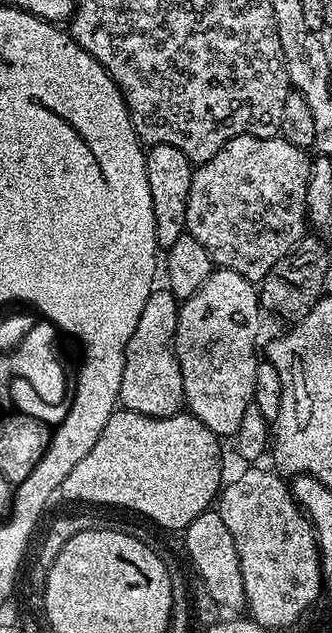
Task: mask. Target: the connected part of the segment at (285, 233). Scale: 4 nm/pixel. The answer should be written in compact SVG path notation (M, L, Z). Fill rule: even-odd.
M238 135L232 141L225 143L220 149L220 153L216 153L216 157L212 157L208 162L197 164L194 167L192 189L188 189L186 230L189 235L196 237L196 241L200 241L200 245L204 245L204 249L208 249L208 257L215 265L232 269L232 273L240 273L240 277L244 277L249 283L258 285L261 284L265 275L270 272L272 265L276 265L276 261L284 258L301 239L307 238L308 231L306 231L306 227L308 228L308 216L306 214L306 194L308 193L312 159L306 155L309 154L303 148L292 145L281 137L261 139L255 135Z

